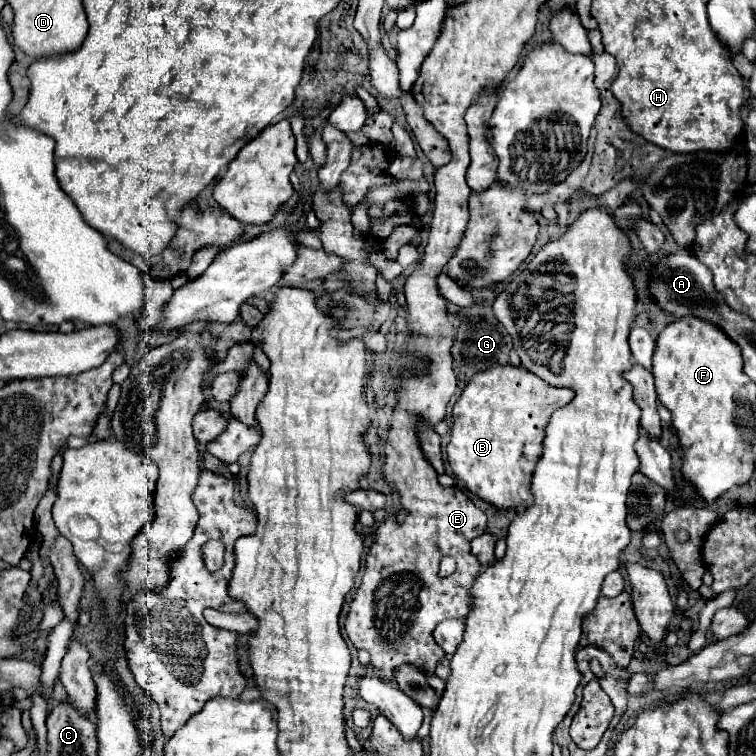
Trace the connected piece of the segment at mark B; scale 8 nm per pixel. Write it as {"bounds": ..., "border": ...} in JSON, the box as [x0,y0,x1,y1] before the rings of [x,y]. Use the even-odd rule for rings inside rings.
{"bounds":[446,365,574,509],"border":[[[500,365],[476,373],[452,407],[452,435],[446,453],[454,475],[462,479],[474,495],[498,509],[526,507],[530,503],[530,479],[538,459],[542,457],[542,441],[548,419],[556,409],[570,403],[572,397],[574,391],[566,387],[552,387],[524,367]]]}

